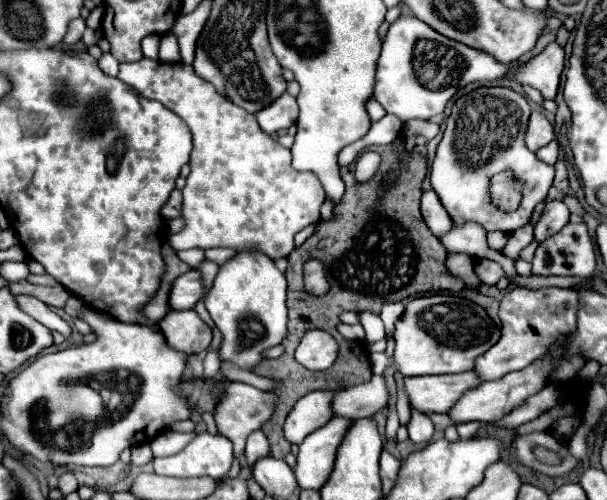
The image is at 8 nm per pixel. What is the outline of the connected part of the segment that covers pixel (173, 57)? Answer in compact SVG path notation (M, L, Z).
M162 36L160 42L160 62L178 62L178 40L174 36Z

